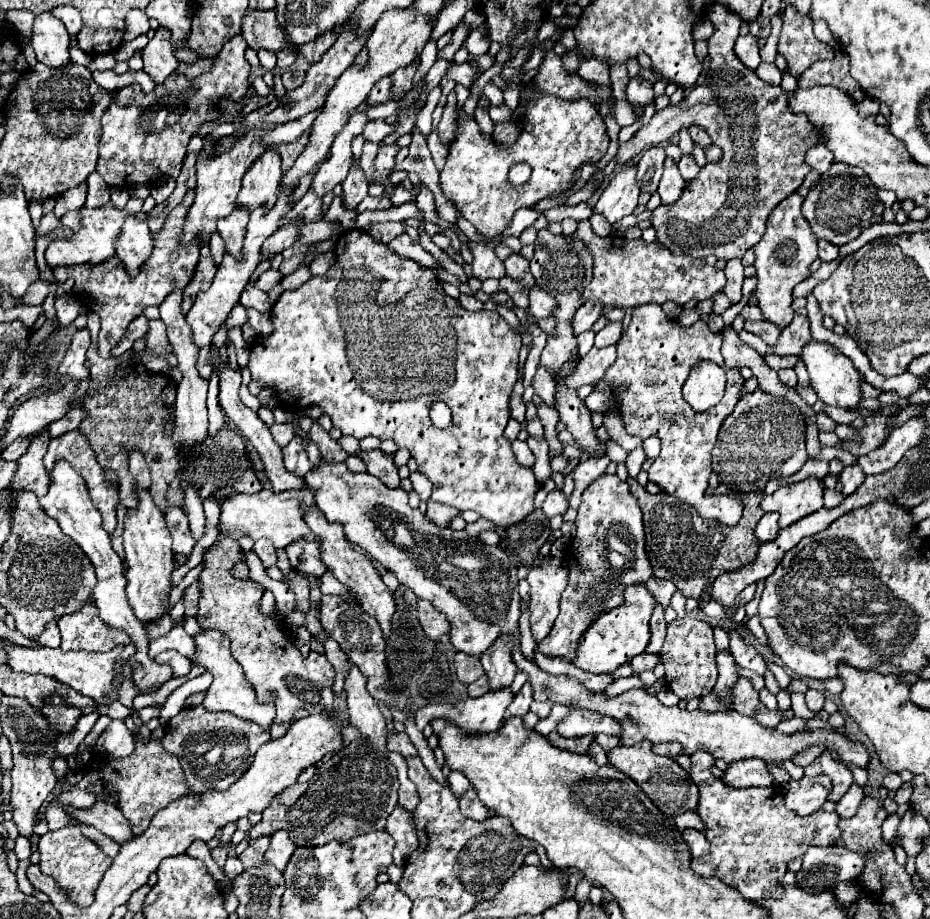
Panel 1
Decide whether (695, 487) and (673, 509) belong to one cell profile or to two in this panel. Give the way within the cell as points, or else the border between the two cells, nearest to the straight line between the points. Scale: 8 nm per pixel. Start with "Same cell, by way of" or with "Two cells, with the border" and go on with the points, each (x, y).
Two cells, with the border (661, 491), (674, 495), (683, 503), (689, 504), (703, 519), (717, 521), (717, 523), (729, 527), (737, 526), (744, 513), (744, 505), (740, 496)

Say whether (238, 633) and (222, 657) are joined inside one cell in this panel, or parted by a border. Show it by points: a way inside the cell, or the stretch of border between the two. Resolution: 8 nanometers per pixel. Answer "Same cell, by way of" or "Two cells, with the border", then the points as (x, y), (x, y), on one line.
Two cells, with the border (202, 630), (214, 629), (229, 638), (232, 656), (241, 664), (244, 674), (251, 681), (259, 701), (264, 701), (271, 695), (275, 695), (276, 716)

